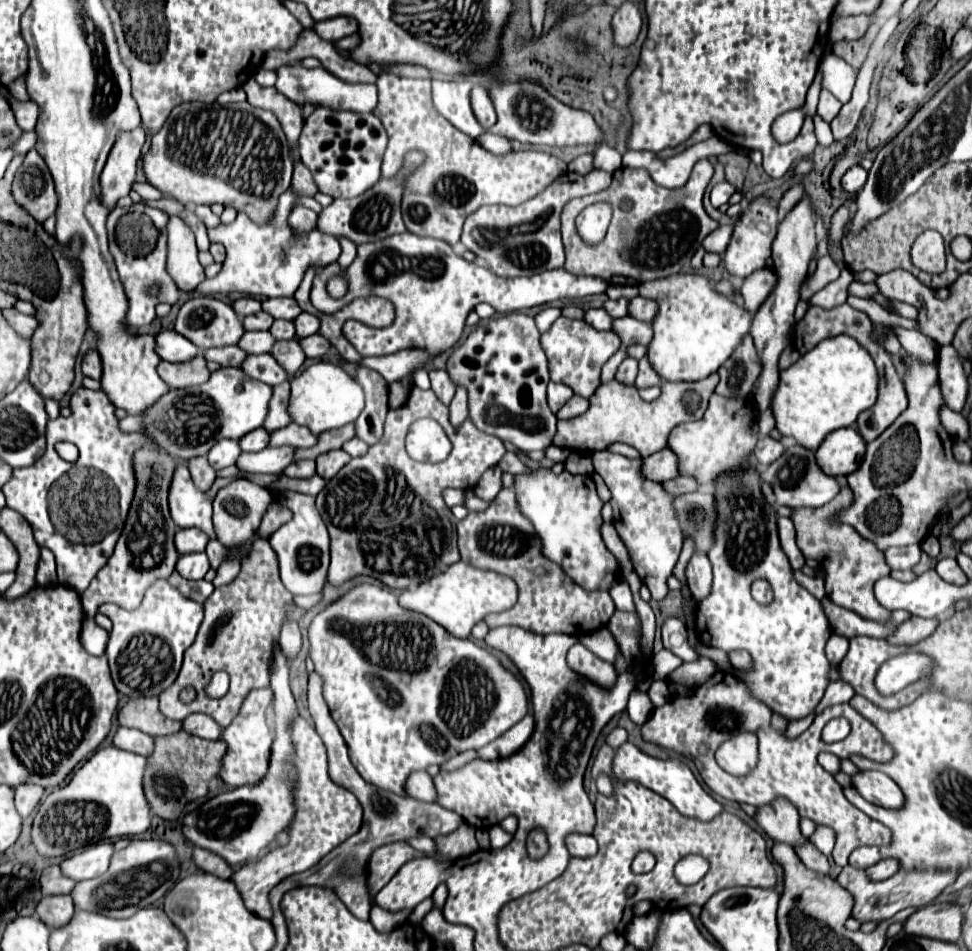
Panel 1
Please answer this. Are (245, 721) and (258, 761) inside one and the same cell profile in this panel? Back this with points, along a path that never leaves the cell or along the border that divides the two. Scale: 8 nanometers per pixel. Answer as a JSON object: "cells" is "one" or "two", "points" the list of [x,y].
{"cells":"one","points":[[261,756]]}

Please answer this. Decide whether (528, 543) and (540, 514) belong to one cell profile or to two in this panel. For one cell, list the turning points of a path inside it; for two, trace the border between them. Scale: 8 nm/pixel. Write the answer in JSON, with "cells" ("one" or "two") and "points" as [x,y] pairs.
{"cells":"two","points":[[521,511],[522,515],[525,515],[526,519],[533,523],[534,531],[541,539],[542,555],[544,555]]}

